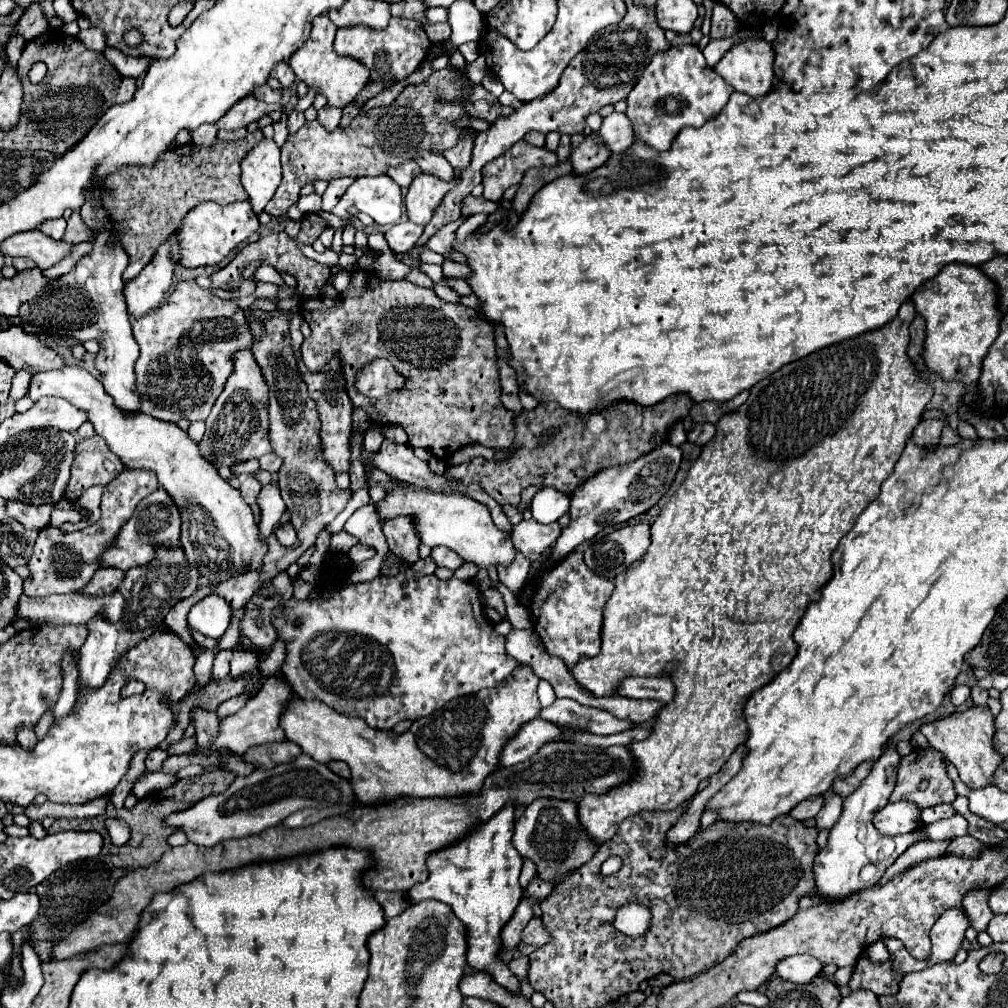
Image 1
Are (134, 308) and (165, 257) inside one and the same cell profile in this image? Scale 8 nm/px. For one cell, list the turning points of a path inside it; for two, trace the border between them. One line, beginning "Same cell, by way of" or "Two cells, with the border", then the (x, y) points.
Same cell, by way of (139, 305)

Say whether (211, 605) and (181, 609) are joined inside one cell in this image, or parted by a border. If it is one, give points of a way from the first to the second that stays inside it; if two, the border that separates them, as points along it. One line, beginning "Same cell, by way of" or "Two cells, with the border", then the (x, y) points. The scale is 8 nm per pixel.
Two cells, with the border (191, 629), (187, 621), (190, 608), (192, 608), (192, 606), (194, 606), (196, 602), (199, 602), (202, 598), (209, 596), (211, 593)

